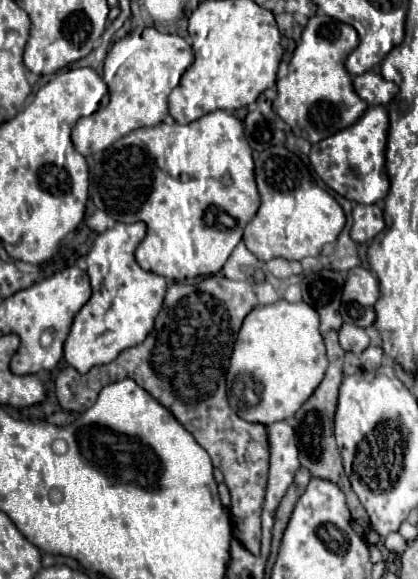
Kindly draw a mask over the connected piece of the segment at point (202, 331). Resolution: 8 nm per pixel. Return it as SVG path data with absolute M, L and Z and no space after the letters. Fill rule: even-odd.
M223 274L207 276L197 284L173 284L155 320L157 326L145 342L123 350L111 364L95 366L87 374L79 374L75 368L67 366L59 372L55 390L63 410L85 412L95 404L103 386L123 378L135 380L193 434L197 444L211 456L213 466L223 472L231 492L229 512L233 536L257 556L261 544L261 506L269 468L267 430L263 424L241 420L229 406L225 394L225 374L235 336L243 318L255 306L257 296L253 284L229 280Z

